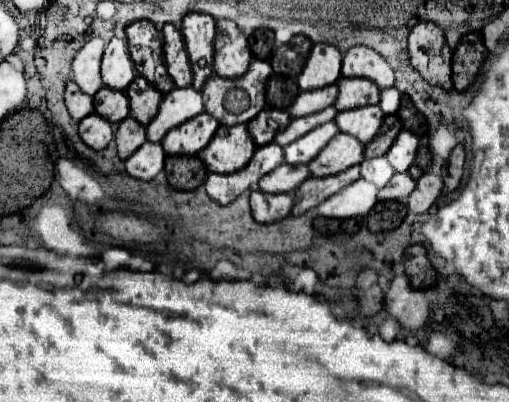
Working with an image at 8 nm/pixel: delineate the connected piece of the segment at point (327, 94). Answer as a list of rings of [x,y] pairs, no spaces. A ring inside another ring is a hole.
[[[330,84],[322,90],[312,90],[312,92],[300,92],[296,96],[296,100],[288,106],[288,114],[292,118],[300,118],[300,116],[308,116],[308,114],[316,114],[328,106],[334,106],[338,98],[338,86]]]

